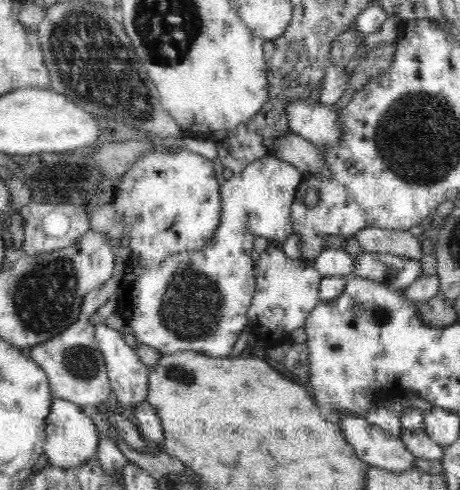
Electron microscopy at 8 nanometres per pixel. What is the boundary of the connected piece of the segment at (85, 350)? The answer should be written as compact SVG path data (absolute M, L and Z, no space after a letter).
M81 317L48 342L24 349L28 358L36 362L48 377L53 398L75 402L81 407L87 404L103 404L110 396L111 384L107 367L94 338L94 325Z

